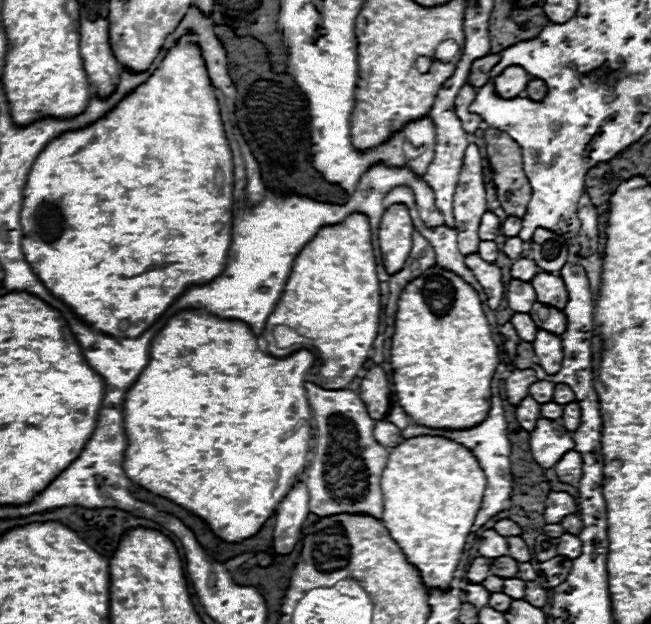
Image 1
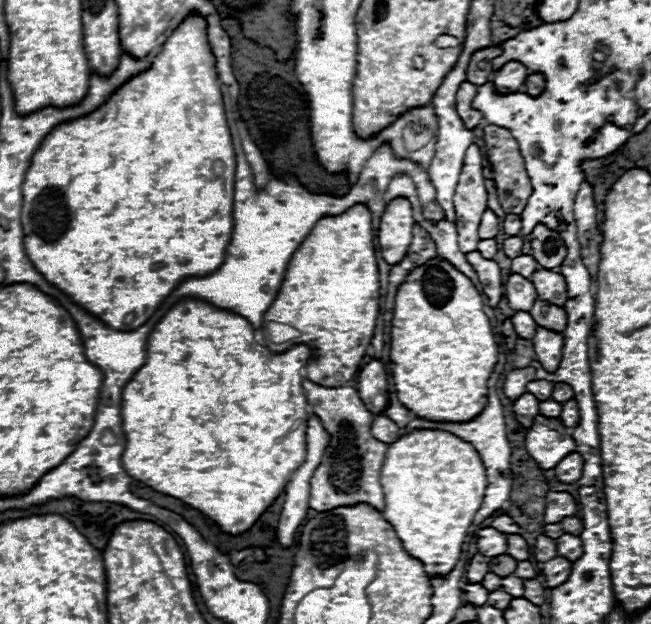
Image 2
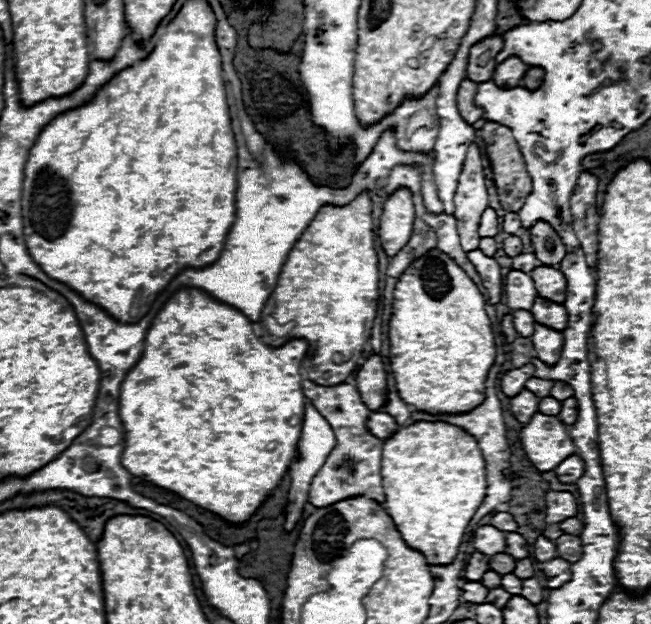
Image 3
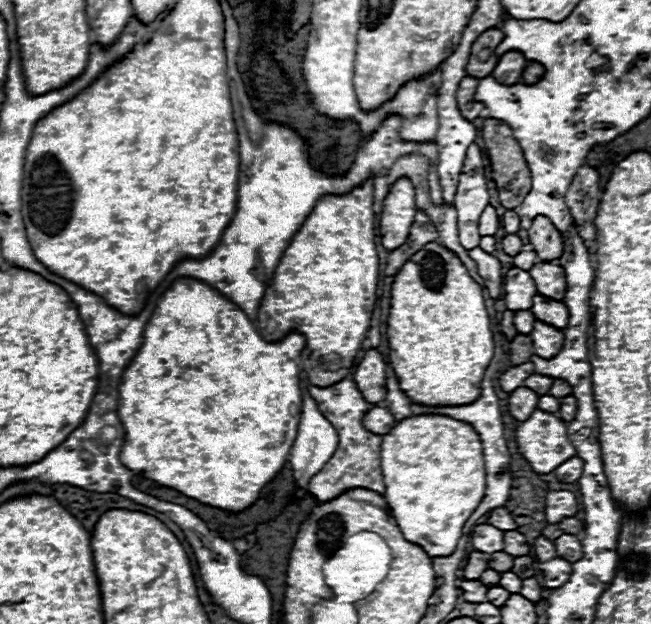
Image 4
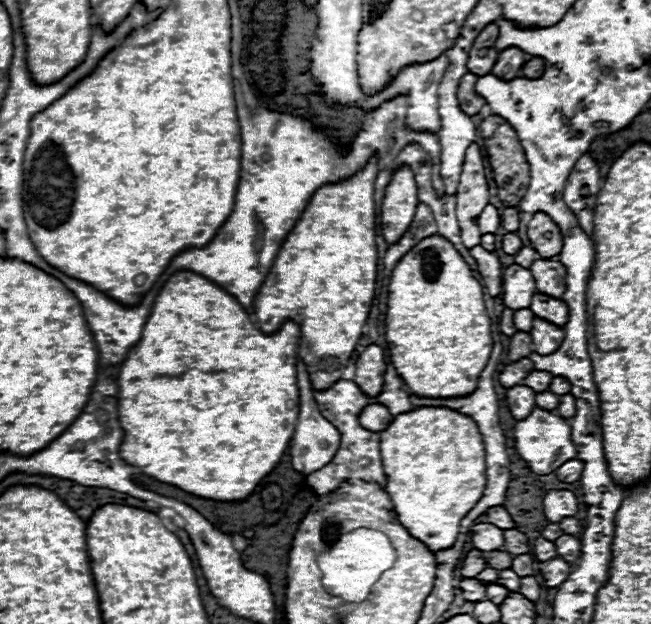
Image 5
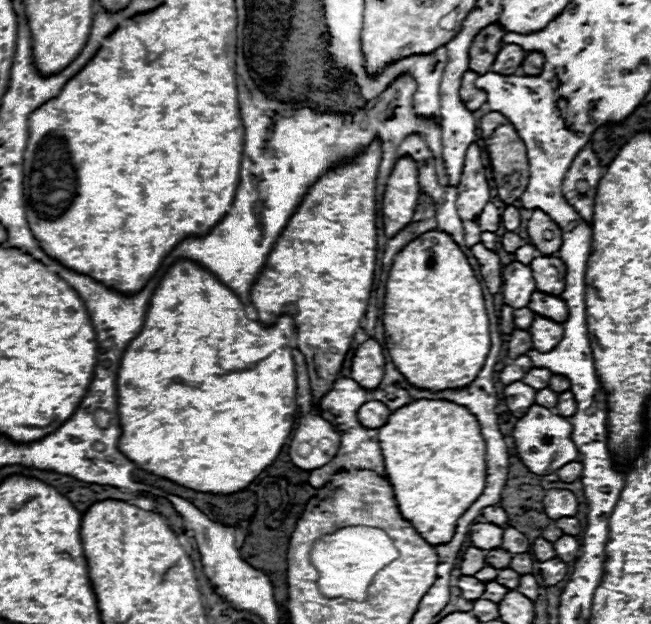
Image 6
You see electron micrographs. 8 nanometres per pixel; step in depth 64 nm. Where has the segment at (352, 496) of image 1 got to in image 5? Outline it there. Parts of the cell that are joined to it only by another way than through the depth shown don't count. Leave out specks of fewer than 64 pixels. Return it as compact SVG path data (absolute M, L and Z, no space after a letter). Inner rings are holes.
M340 380L340 382L336 382L328 390L314 390L314 398L318 402L318 408L320 408L322 416L336 426L336 430L340 432L342 438L340 438L340 448L338 448L336 456L328 462L328 466L324 466L322 470L318 470L316 474L310 474L306 478L306 484L318 496L324 496L324 494L330 494L334 488L338 488L340 484L344 484L352 476L348 472L354 472L354 476L358 480L368 480L368 482L376 482L378 486L384 486L386 484L386 476L384 476L384 470L382 470L380 434L362 428L360 422L358 422L360 412L368 404L372 404L372 400L352 380Z

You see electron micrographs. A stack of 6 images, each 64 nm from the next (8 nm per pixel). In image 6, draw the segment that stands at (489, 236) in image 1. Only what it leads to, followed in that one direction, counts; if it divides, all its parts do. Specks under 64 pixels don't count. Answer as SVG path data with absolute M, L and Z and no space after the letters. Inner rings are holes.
M488 202L488 206L484 208L484 212L478 216L478 222L480 222L480 228L482 228L482 232L496 232L498 230L498 226L500 226L500 212L498 212L498 208L492 204L492 202Z

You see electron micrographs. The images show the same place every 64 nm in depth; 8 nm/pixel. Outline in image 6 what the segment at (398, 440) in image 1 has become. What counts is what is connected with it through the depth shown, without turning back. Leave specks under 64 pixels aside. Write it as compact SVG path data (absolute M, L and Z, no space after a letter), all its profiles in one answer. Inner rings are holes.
M366 402L364 406L360 406L360 424L362 426L368 426L368 428L378 428L378 426L384 426L388 422L388 416L390 416L390 410L386 404L382 402Z

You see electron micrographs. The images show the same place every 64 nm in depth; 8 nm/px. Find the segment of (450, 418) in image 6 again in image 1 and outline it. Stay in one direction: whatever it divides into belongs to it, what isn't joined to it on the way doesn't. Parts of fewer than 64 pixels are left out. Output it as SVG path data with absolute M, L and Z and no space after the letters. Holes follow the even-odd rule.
M418 436L412 440L404 440L400 446L392 450L382 478L382 494L384 494L382 522L390 530L394 542L402 548L406 560L418 568L428 592L434 590L446 592L450 588L454 570L464 552L466 538L480 510L484 488L486 488L486 476L476 464L476 458L472 456L470 450L452 440L438 436Z

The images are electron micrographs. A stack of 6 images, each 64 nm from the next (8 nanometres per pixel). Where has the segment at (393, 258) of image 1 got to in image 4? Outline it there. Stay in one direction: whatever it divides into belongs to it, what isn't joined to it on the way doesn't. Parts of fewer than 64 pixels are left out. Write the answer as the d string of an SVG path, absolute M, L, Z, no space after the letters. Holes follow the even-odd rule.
M400 178L390 188L380 214L380 236L386 250L396 250L408 240L408 230L414 222L414 214L414 186L406 178Z

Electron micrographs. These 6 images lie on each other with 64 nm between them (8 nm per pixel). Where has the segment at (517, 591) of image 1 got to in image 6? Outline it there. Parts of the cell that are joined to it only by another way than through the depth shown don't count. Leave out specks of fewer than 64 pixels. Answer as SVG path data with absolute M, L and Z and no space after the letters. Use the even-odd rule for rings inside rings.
M504 568L496 576L496 582L506 586L508 590L516 590L518 588L518 580L520 580L520 574L516 574L512 568Z

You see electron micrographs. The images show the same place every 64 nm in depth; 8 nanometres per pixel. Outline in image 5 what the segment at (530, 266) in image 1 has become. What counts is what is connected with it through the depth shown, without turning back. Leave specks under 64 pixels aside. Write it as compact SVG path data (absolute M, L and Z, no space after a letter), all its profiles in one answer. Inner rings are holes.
M522 248L522 250L516 252L514 258L516 258L516 264L520 264L524 268L530 268L534 260L540 260L540 254L536 254L536 250L532 250L532 248Z

